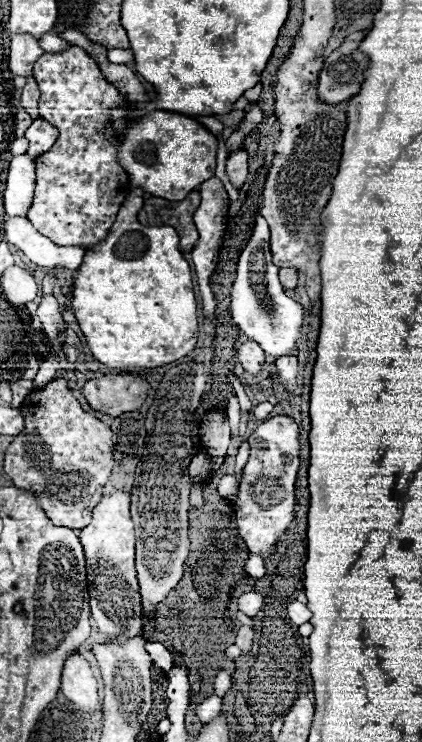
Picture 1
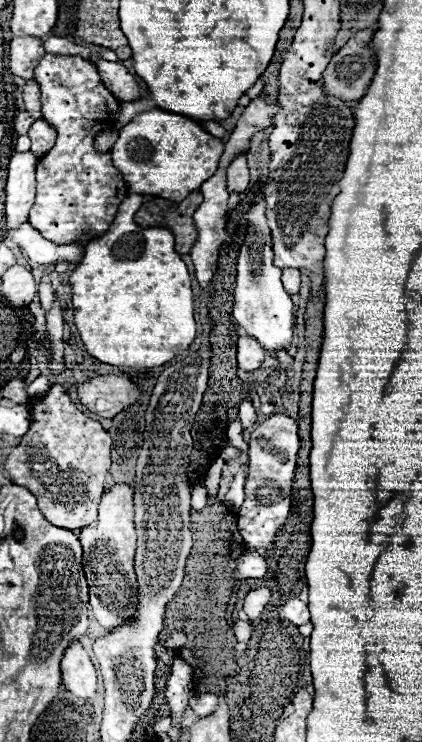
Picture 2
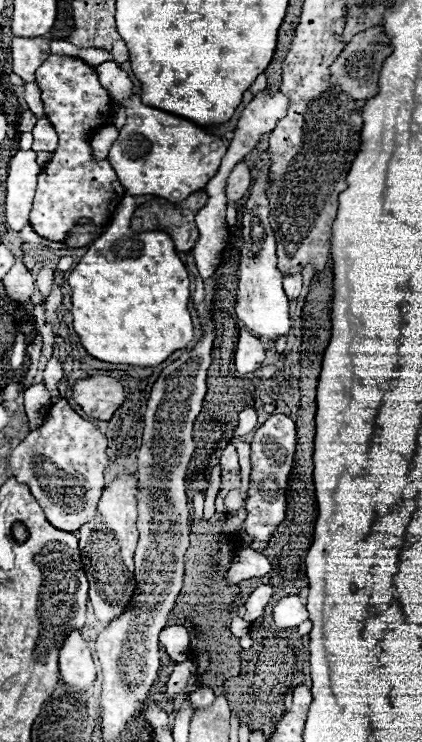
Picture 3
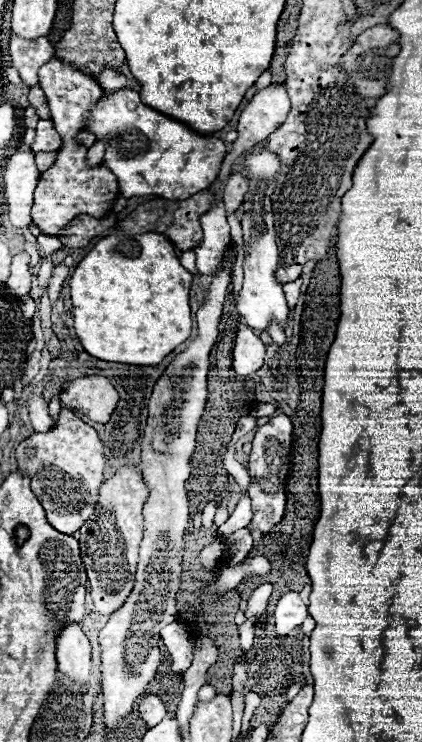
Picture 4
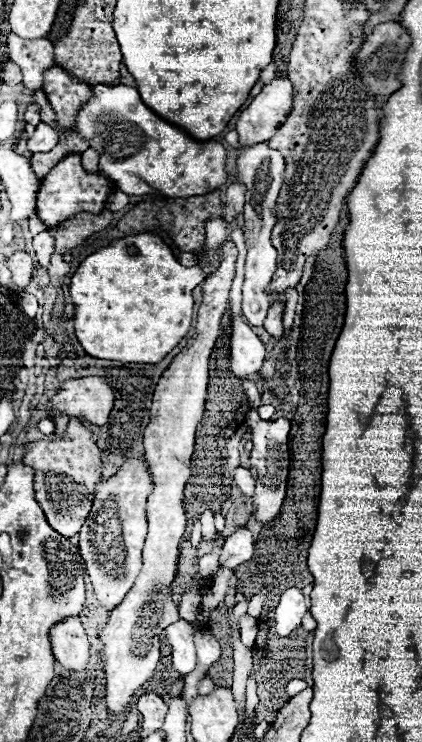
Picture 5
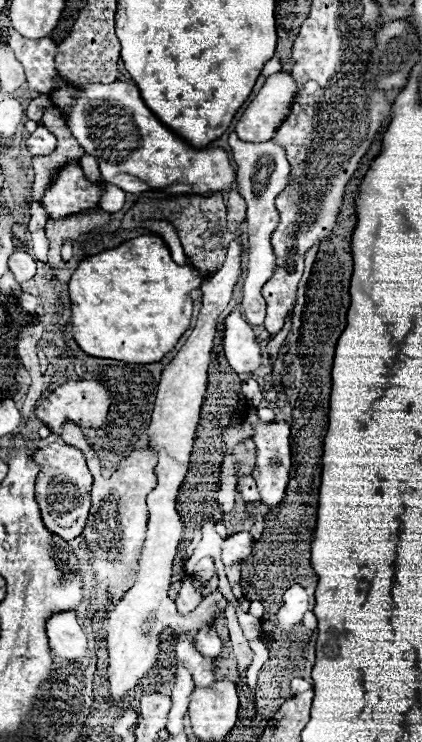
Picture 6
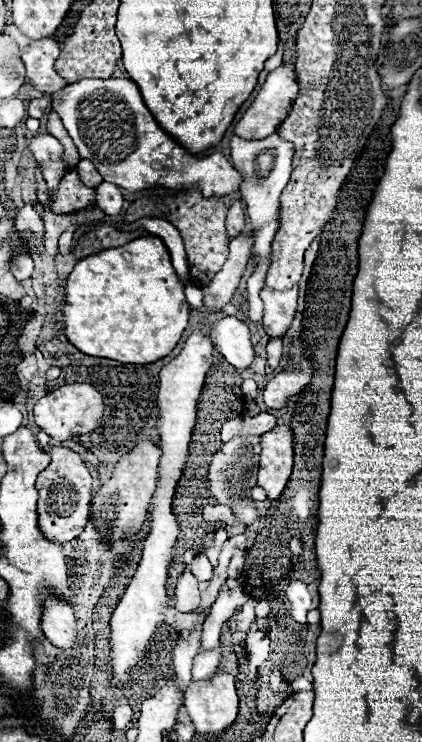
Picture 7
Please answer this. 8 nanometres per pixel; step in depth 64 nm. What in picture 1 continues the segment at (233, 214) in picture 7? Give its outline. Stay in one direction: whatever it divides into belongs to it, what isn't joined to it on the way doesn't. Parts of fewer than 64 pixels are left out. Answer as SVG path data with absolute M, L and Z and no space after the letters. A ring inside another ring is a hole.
M236 150L228 156L226 160L226 172L230 176L230 182L234 184L234 188L244 186L246 176L248 176L248 154L246 150Z

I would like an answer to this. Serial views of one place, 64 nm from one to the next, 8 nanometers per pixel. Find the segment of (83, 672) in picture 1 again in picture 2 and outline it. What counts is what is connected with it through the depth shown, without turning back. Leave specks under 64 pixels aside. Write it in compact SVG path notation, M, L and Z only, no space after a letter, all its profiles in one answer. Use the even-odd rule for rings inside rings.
M72 642L64 652L62 684L82 702L92 702L96 698L96 670L80 642Z

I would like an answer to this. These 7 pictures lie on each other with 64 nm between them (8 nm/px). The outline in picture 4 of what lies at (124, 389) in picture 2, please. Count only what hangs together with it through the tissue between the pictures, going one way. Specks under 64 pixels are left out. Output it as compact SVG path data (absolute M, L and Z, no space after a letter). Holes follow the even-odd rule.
M104 376L76 378L60 392L62 406L80 410L94 422L106 424L120 400L118 390Z

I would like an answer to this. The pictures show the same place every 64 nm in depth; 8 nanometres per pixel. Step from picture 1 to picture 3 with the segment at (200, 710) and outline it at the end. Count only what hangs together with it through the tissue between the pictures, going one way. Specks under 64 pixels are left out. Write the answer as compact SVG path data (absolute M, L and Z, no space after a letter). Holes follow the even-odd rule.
M200 688L200 690L196 690L196 692L190 694L190 704L192 704L192 708L200 710L200 708L206 708L208 704L212 704L214 698L216 698L216 696L214 696L212 690L208 690L208 688Z

